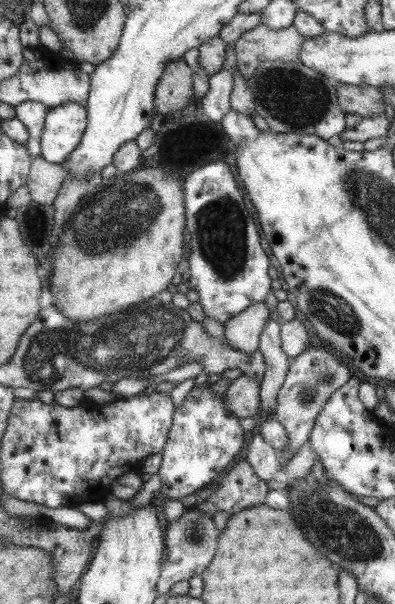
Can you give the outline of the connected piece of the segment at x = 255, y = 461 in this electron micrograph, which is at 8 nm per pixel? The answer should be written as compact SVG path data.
M253 431L251 439L247 439L247 456L244 460L254 470L261 481L267 482L281 469L278 458L279 453L273 449L267 442L262 441L262 436Z

